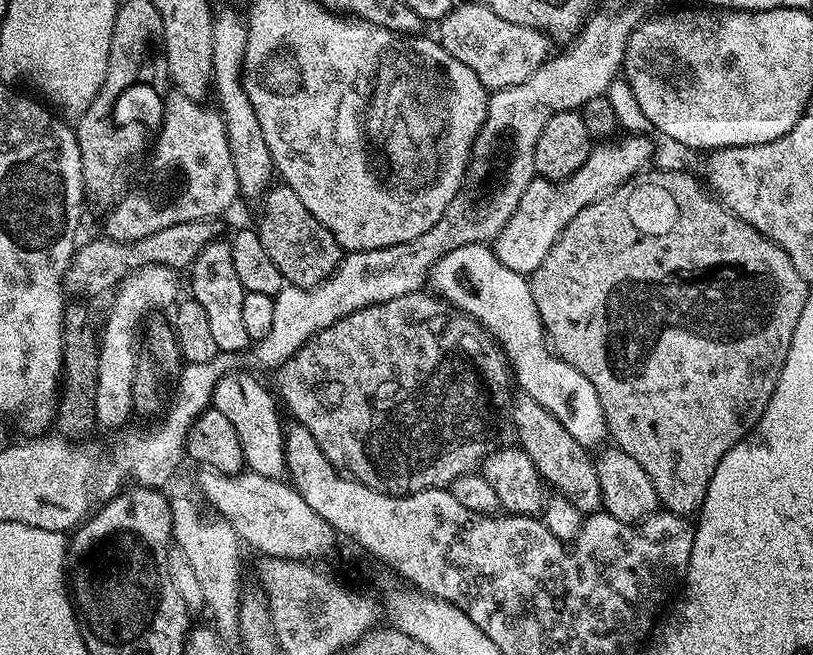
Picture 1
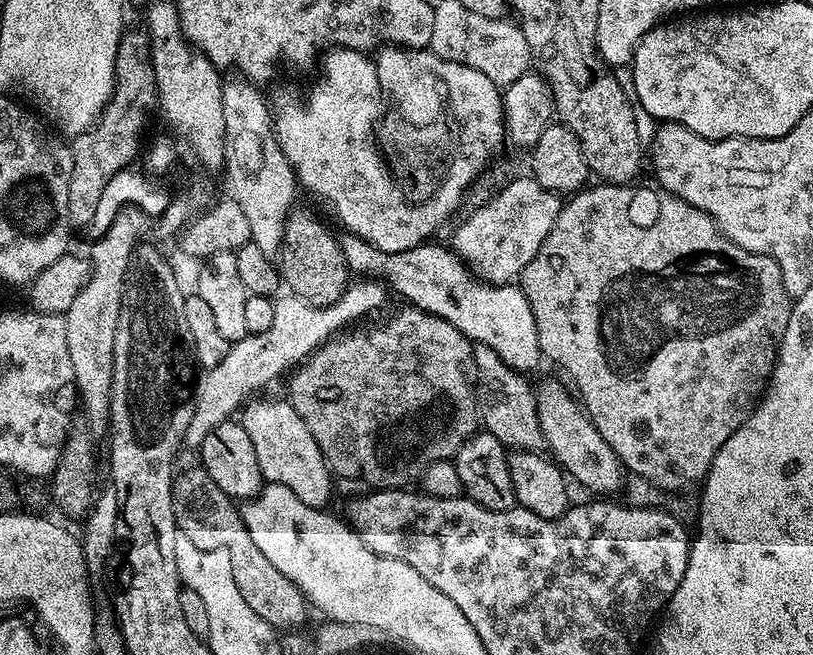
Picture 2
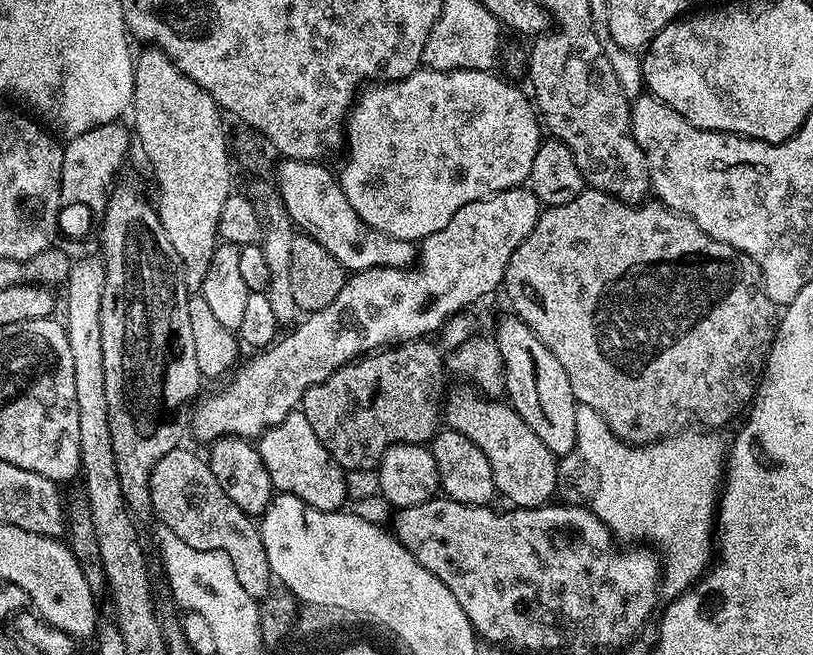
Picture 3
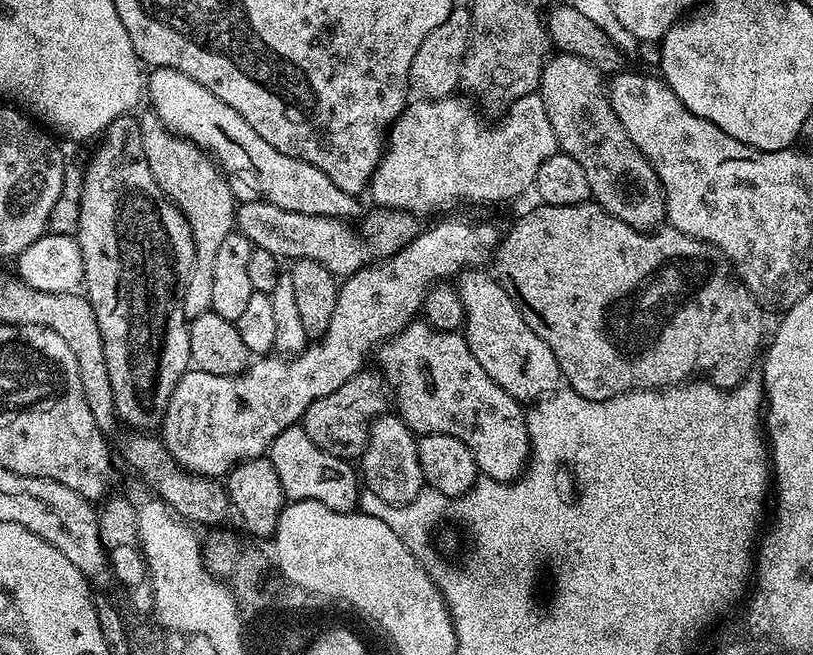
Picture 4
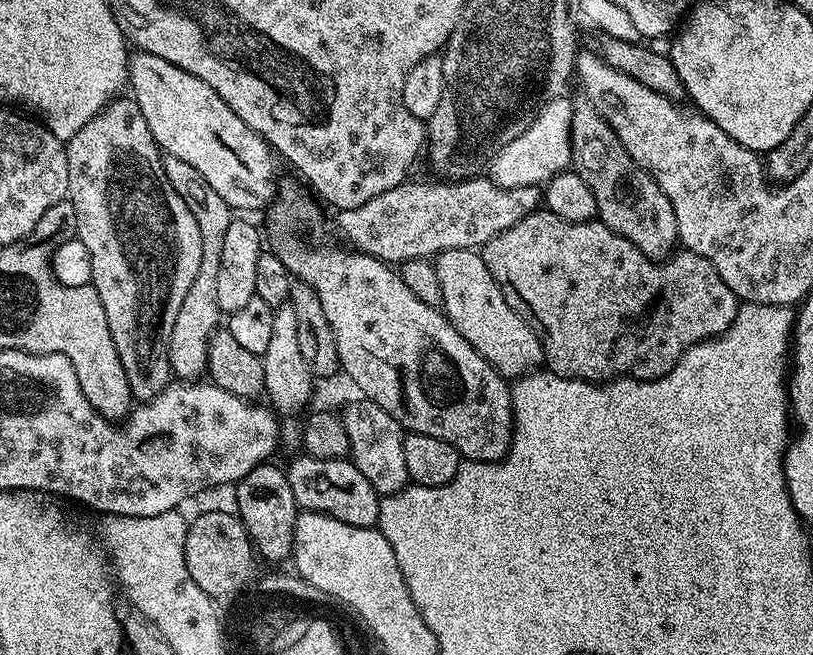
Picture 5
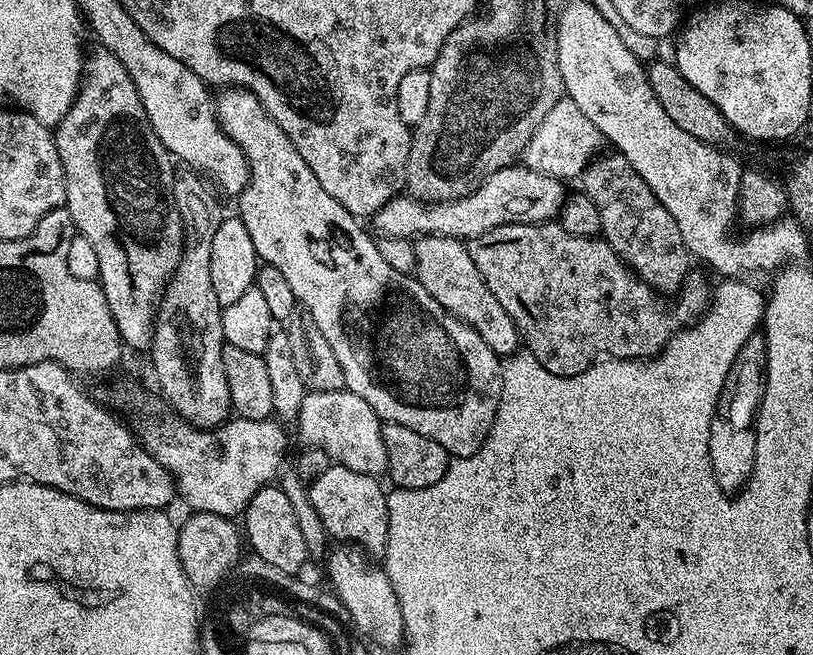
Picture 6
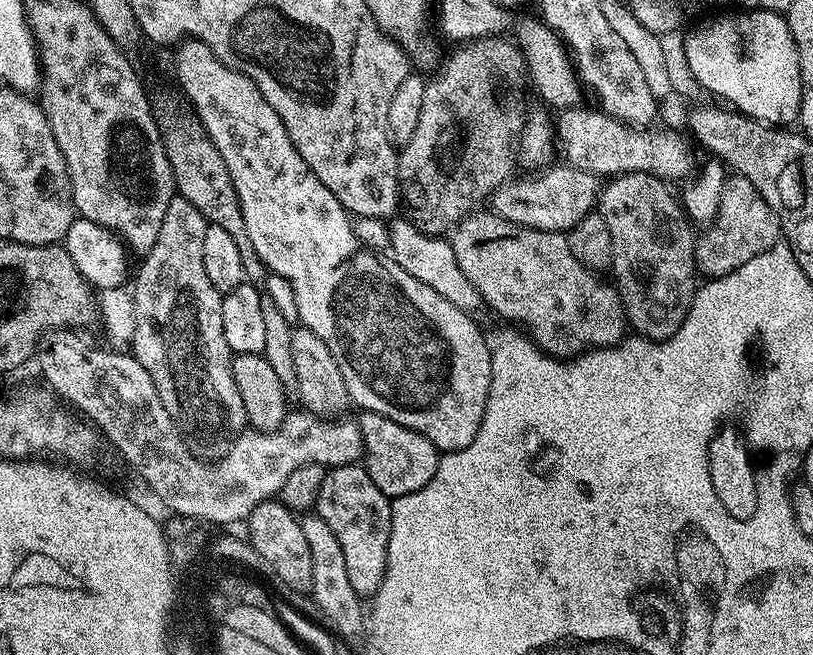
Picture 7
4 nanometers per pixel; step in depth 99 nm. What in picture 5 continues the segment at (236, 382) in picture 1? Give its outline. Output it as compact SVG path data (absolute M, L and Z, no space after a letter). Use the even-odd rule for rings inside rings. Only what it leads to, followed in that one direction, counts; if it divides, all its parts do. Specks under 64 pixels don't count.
M300 454L300 457L292 465L287 465L286 471L290 490L294 490L297 509L325 512L328 516L338 518L338 522L346 522L350 526L358 526L359 528L375 528L379 525L382 497L379 492L374 490L374 486L366 478L366 474L362 474L362 470L358 470L351 459L319 460L307 454Z

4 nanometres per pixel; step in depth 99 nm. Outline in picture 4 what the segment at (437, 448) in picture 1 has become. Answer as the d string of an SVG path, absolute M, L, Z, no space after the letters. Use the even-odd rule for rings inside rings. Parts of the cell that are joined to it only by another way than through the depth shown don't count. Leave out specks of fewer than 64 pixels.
M362 370L353 380L338 386L334 394L318 398L304 412L302 427L306 434L310 434L310 442L339 460L356 462L363 457L368 445L368 429L376 417L385 415L390 408L390 396L385 385L375 384L377 373L368 371Z

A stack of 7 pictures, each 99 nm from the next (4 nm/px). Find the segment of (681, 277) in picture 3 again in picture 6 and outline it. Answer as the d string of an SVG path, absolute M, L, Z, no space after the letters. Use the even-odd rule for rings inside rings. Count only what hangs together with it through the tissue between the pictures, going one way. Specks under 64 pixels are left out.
M559 222L498 226L494 230L486 230L482 235L475 236L473 240L467 241L467 245L470 250L470 258L474 258L474 266L478 266L478 274L482 274L486 286L490 286L490 294L494 294L494 298L498 298L498 303L506 309L506 314L510 314L510 318L514 318L514 326L520 331L523 347L530 354L534 354L534 358L538 358L538 362L542 362L542 366L546 366L546 370L550 370L550 374L577 376L585 372L592 364L597 363L601 358L611 358L614 360L651 358L658 355L659 352L668 345L670 338L675 336L680 329L687 328L689 324L699 320L700 317L708 311L710 284L708 288L707 278L704 277L702 273L696 272L697 270L689 271L682 287L675 293L674 298L661 299L656 289L644 283L644 281L625 264L623 256L621 256L616 249L610 247L607 240L603 238L589 238L587 236L575 236L566 230L562 230Z

